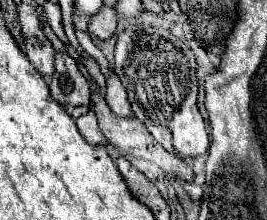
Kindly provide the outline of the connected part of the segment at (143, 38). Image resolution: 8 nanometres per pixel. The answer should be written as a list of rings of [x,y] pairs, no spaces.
[[[132,26],[118,36],[114,54],[114,72],[128,90],[134,116],[164,146],[164,150],[184,160],[206,154],[210,138],[204,118],[196,106],[198,76],[192,50],[170,30],[156,26]]]

